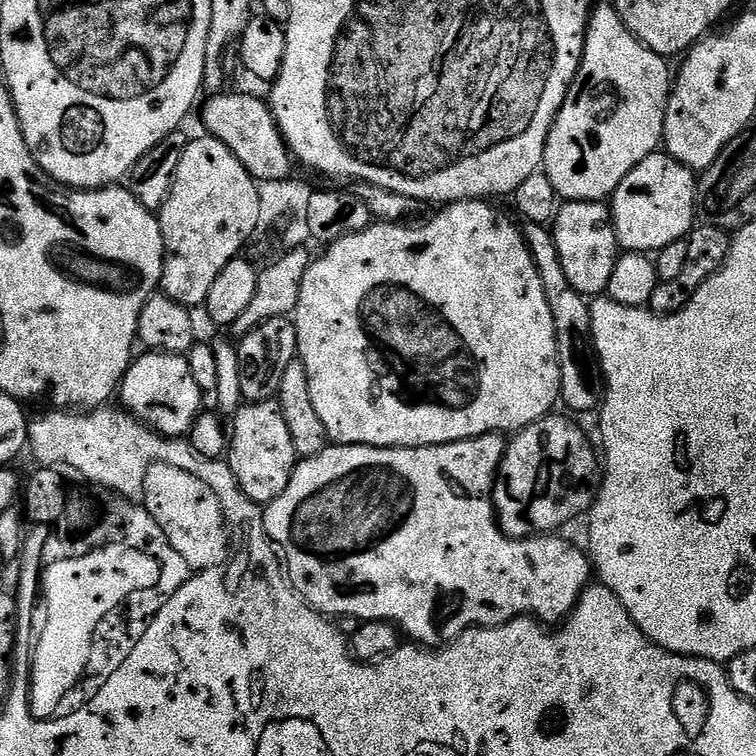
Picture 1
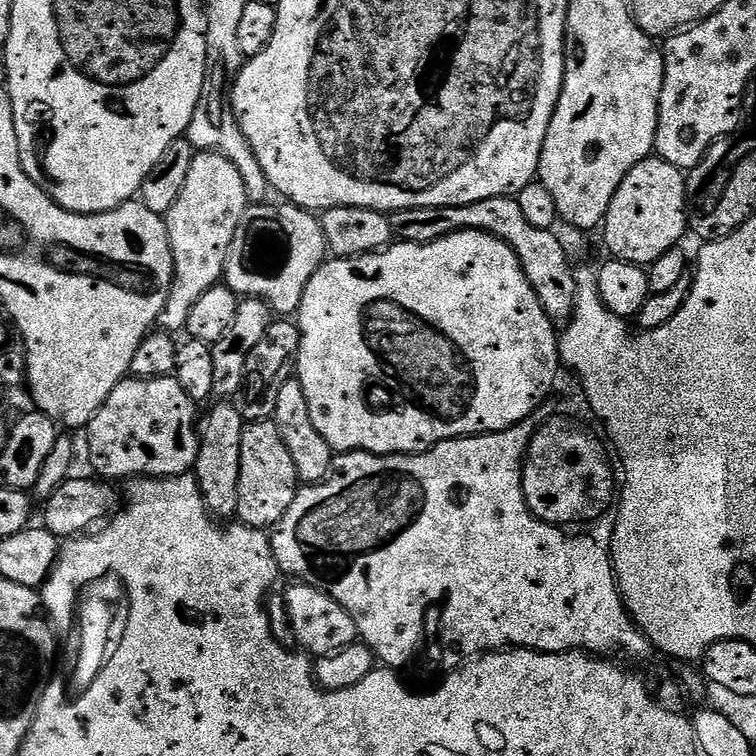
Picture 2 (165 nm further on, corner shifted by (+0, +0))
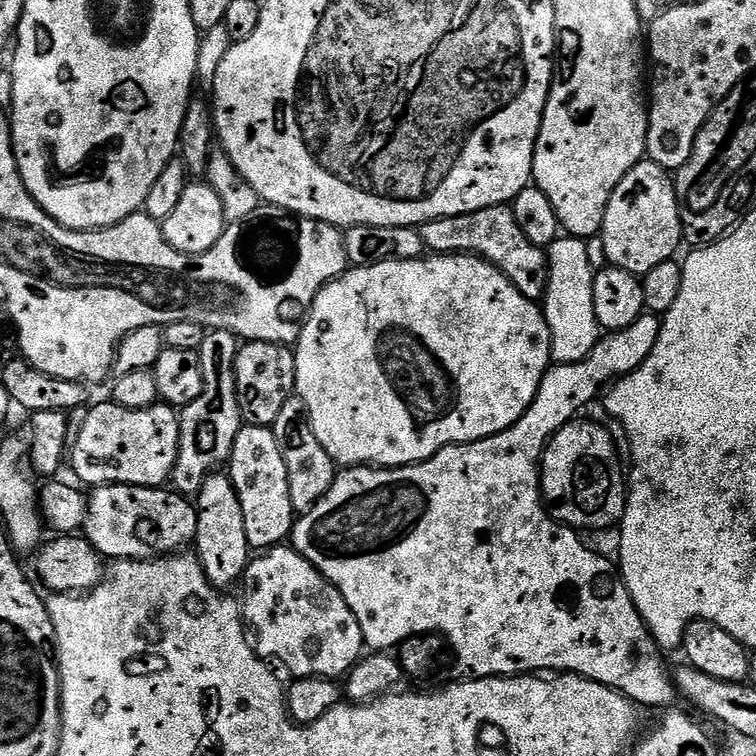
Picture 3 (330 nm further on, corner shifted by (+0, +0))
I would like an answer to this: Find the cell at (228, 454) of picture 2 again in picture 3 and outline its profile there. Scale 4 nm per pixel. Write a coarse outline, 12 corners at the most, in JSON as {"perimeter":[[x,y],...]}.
{"perimeter":[[227,471],[196,493],[194,555],[228,590],[247,570],[242,506]]}

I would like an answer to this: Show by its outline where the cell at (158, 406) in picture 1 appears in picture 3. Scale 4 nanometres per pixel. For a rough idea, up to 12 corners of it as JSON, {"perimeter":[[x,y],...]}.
{"perimeter":[[93,403],[70,464],[81,485],[169,483],[180,417]]}

